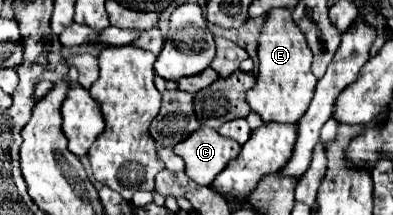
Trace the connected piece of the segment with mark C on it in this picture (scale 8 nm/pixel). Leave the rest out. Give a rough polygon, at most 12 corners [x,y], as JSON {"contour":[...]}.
{"contour":[[199,127],[173,149],[207,187],[241,145]]}

